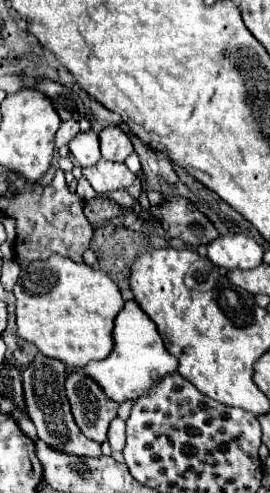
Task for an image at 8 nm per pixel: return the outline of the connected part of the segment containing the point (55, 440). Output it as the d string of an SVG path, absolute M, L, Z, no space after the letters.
M41 353L35 357L31 365L23 369L23 395L25 395L25 405L31 421L37 427L39 439L49 445L55 451L63 451L69 455L77 457L99 457L101 455L101 445L83 437L79 427L75 425L71 417L71 407L65 395L65 365L57 359L43 357Z

